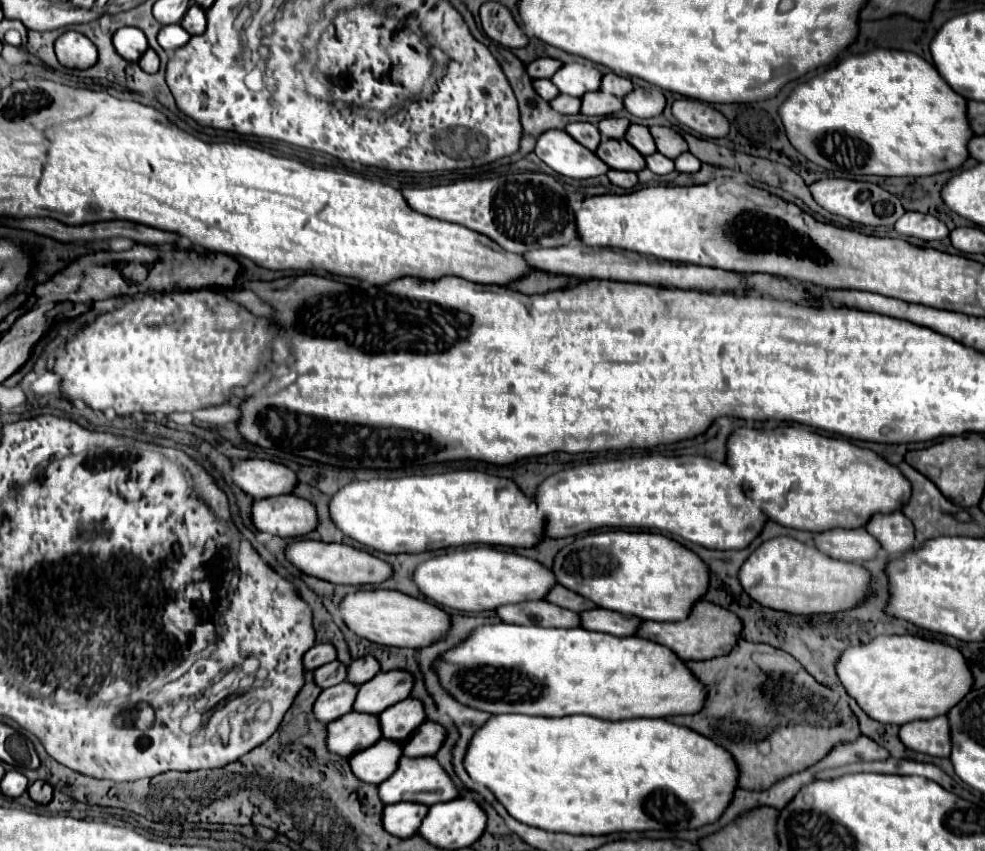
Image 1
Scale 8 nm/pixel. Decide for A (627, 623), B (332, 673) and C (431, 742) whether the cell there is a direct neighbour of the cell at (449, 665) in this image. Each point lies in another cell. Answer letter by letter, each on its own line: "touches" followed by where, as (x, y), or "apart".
A: touches (607, 632)
B: apart
C: apart

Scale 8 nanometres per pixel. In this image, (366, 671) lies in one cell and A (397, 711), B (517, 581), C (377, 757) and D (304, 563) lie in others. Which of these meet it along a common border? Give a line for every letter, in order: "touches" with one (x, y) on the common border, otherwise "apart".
A: apart
B: apart
C: apart
D: apart

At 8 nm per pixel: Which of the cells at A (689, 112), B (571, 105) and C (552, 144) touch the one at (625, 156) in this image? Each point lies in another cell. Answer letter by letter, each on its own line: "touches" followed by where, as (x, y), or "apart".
A: apart
B: apart
C: touches (602, 160)

